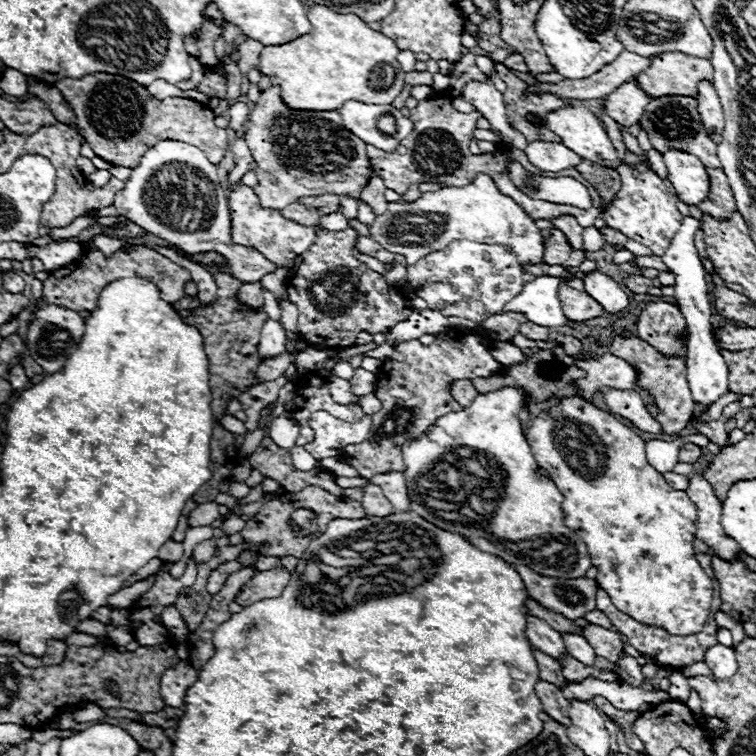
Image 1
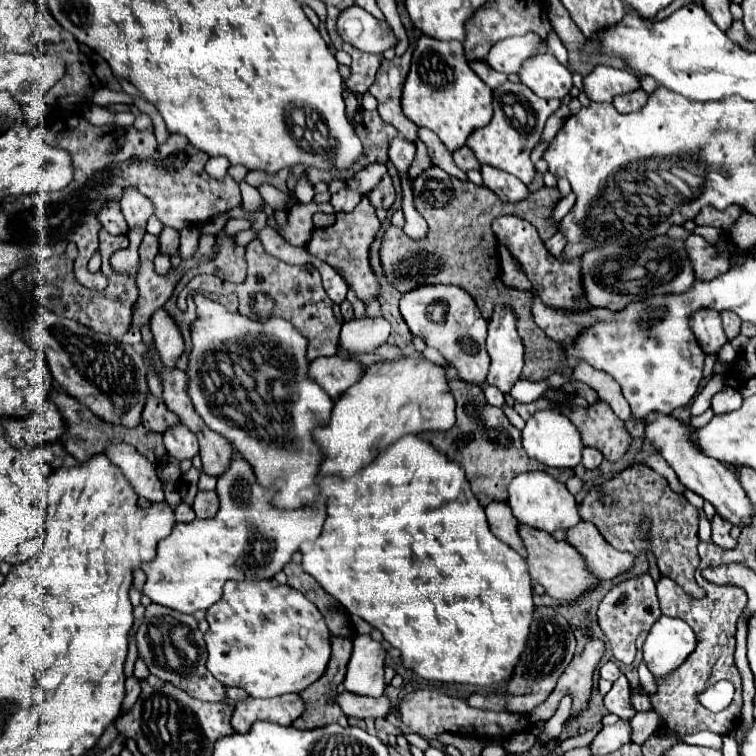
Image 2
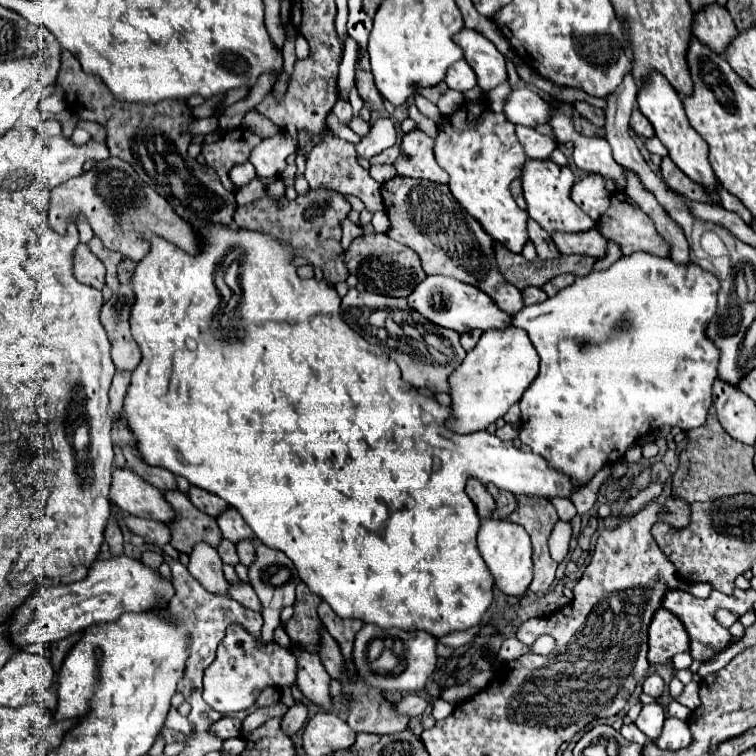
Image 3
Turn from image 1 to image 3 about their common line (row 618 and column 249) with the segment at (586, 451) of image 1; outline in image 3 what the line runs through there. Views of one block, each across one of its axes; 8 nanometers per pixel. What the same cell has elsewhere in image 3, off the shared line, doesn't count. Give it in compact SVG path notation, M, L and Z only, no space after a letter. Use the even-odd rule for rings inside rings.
M230 626L222 644L218 646L216 660L204 672L204 698L214 710L222 714L234 714L254 704L258 694L268 688L288 688L296 682L296 658L290 648L282 648L276 642L262 646L240 626Z

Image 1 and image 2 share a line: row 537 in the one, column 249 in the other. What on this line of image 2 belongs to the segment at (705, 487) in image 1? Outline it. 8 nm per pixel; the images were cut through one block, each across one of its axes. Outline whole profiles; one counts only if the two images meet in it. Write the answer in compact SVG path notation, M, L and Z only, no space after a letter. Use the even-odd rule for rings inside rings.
M282 694L274 698L246 698L234 704L230 724L236 732L248 732L256 720L268 720L274 724L290 726L304 712L304 702L298 694Z

